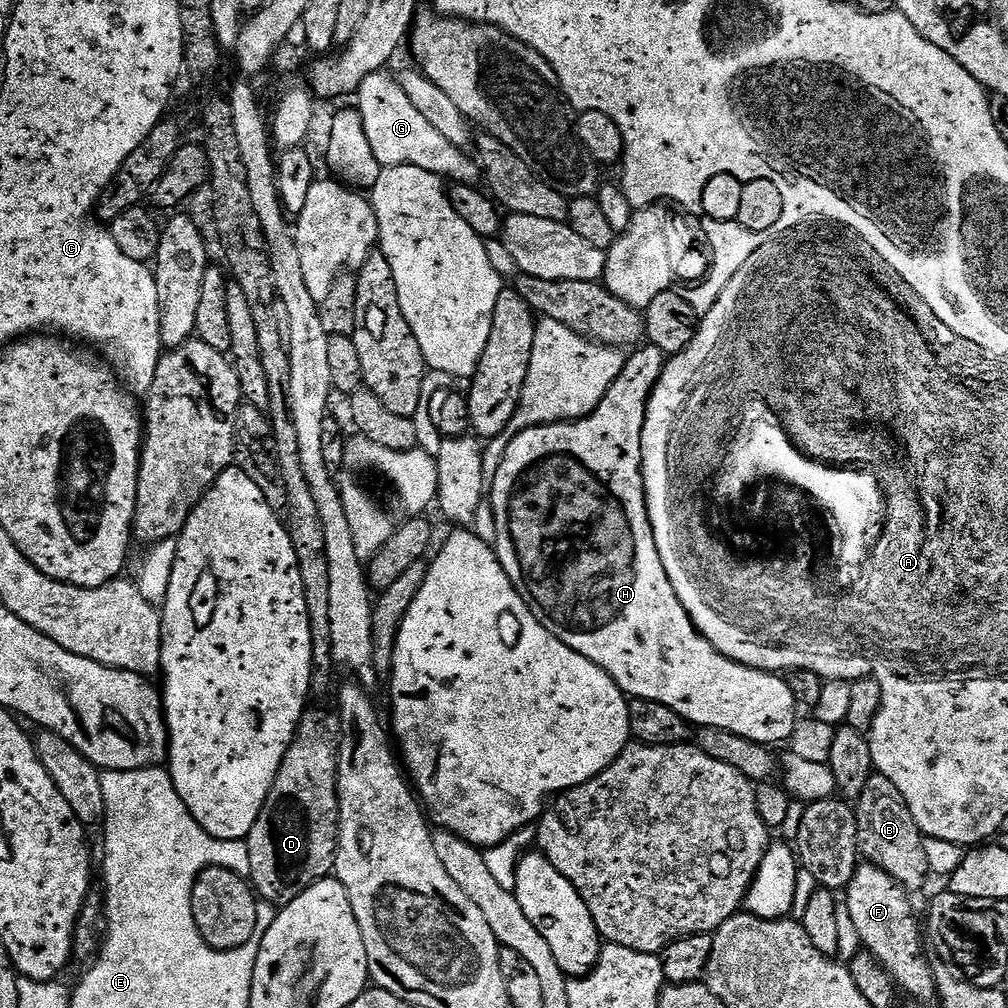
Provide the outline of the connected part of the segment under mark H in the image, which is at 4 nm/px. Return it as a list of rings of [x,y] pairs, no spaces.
[[[640,346],[625,359],[622,374],[610,386],[610,390],[602,398],[602,402],[589,416],[581,420],[565,420],[562,424],[543,424],[537,428],[528,428],[514,439],[503,445],[504,457],[496,468],[496,477],[490,480],[490,503],[494,510],[494,522],[498,522],[498,542],[495,544],[496,557],[500,559],[502,570],[510,578],[510,582],[523,596],[530,610],[570,650],[582,654],[582,658],[590,658],[590,662],[602,669],[615,684],[622,689],[625,696],[650,702],[662,702],[662,706],[670,706],[680,717],[693,726],[700,728],[717,728],[730,730],[730,734],[738,734],[742,738],[750,738],[750,742],[777,746],[791,741],[792,731],[798,719],[798,703],[785,677],[775,672],[763,672],[745,664],[726,658],[712,643],[706,639],[686,614],[682,602],[678,602],[678,594],[674,594],[674,586],[670,586],[670,578],[666,578],[666,566],[662,566],[662,558],[658,556],[658,546],[654,544],[654,534],[650,526],[650,518],[646,514],[646,498],[642,482],[642,430],[648,409],[648,401],[652,399],[652,391],[660,384],[660,375],[666,363],[662,350],[651,346]]]

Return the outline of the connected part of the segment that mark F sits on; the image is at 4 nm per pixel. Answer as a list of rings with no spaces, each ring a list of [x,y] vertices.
[[[864,862],[848,883],[846,895],[846,907],[850,910],[854,930],[858,930],[863,951],[871,953],[903,995],[905,992],[924,1004],[931,1000],[933,1003],[938,996],[936,970],[933,961],[928,961],[928,956],[924,953],[924,940],[920,937],[920,924],[916,921],[916,912],[908,897],[911,896],[909,889],[890,878],[890,874],[886,874],[886,870],[877,864]]]

